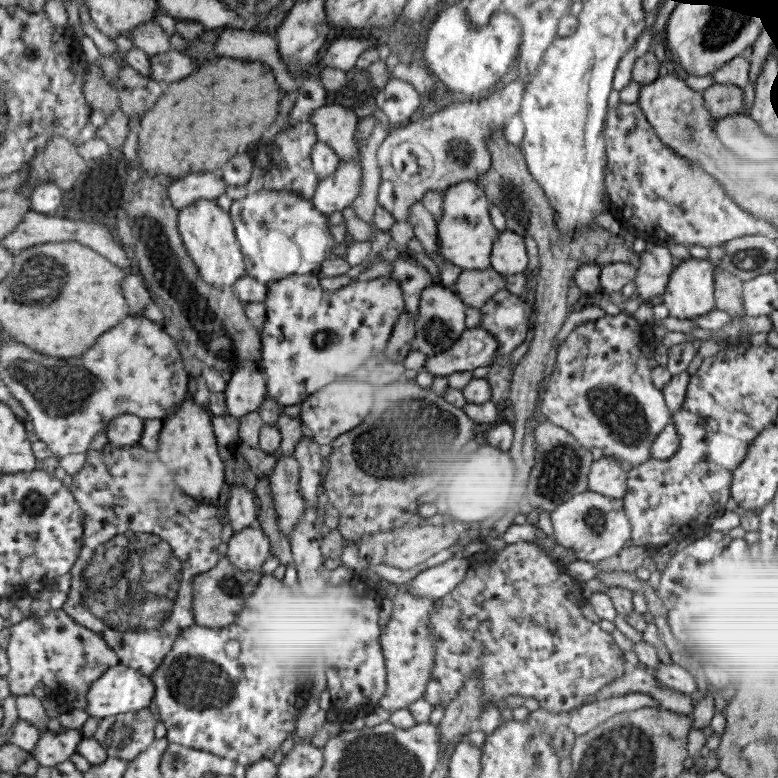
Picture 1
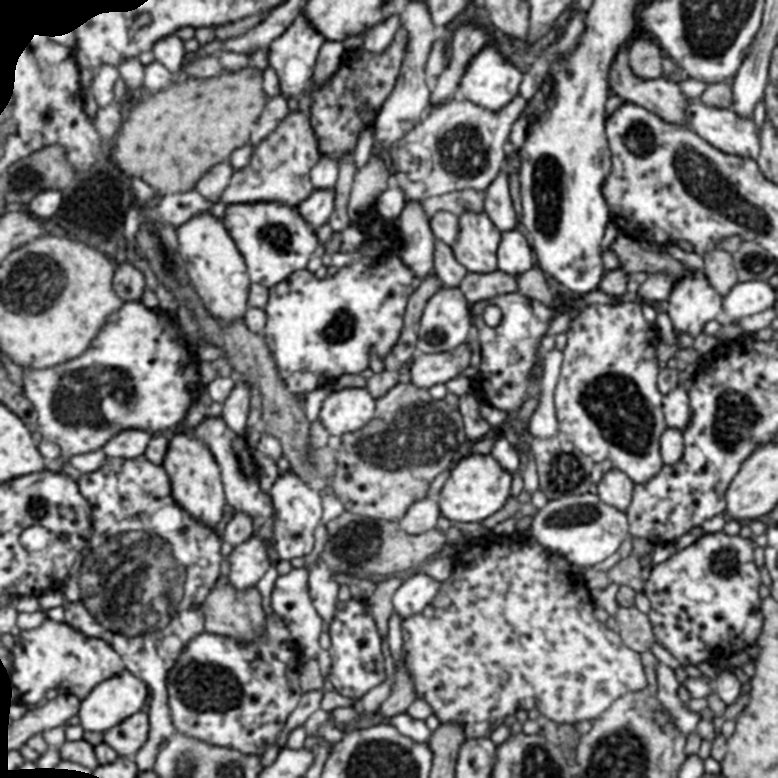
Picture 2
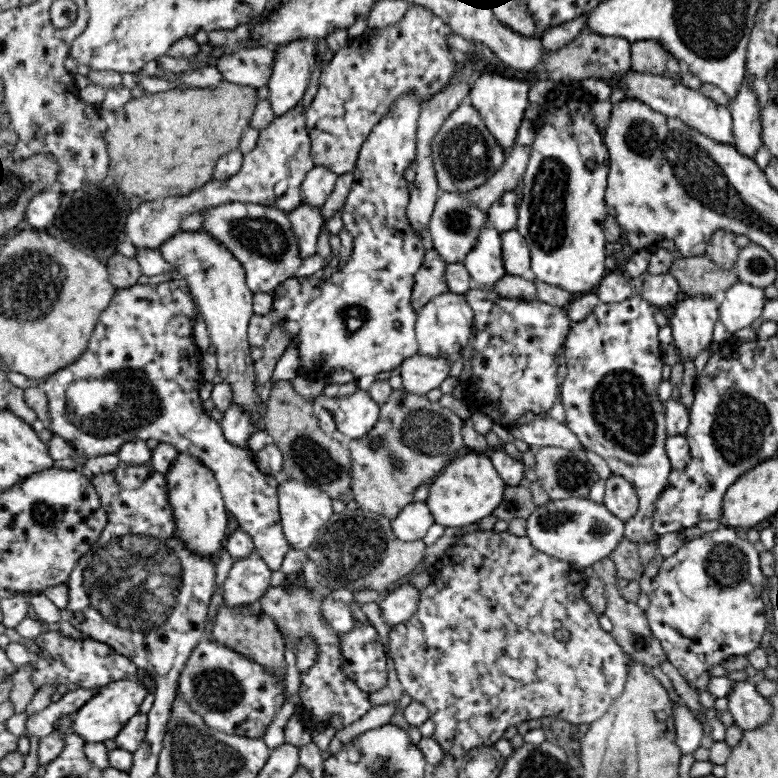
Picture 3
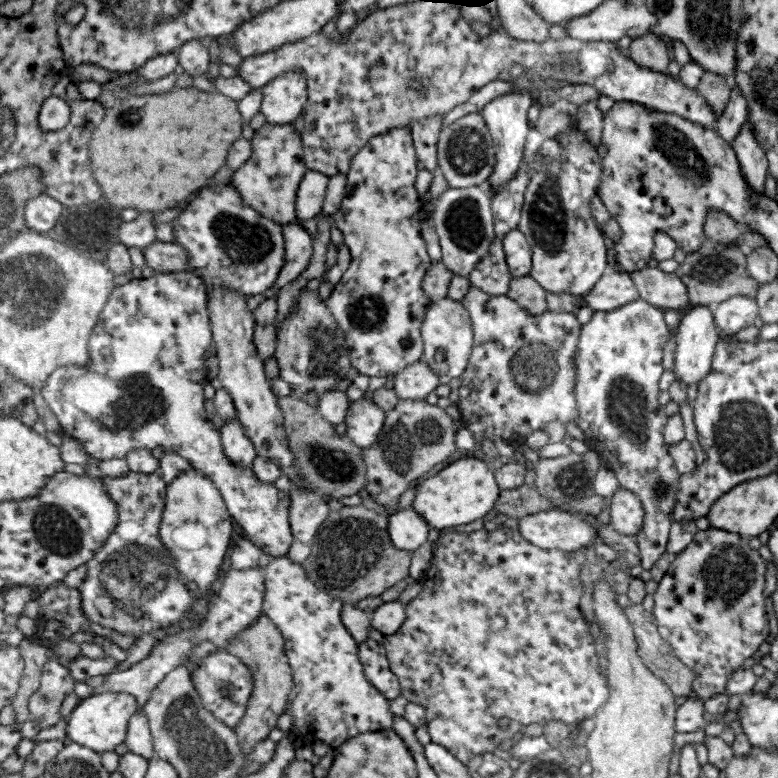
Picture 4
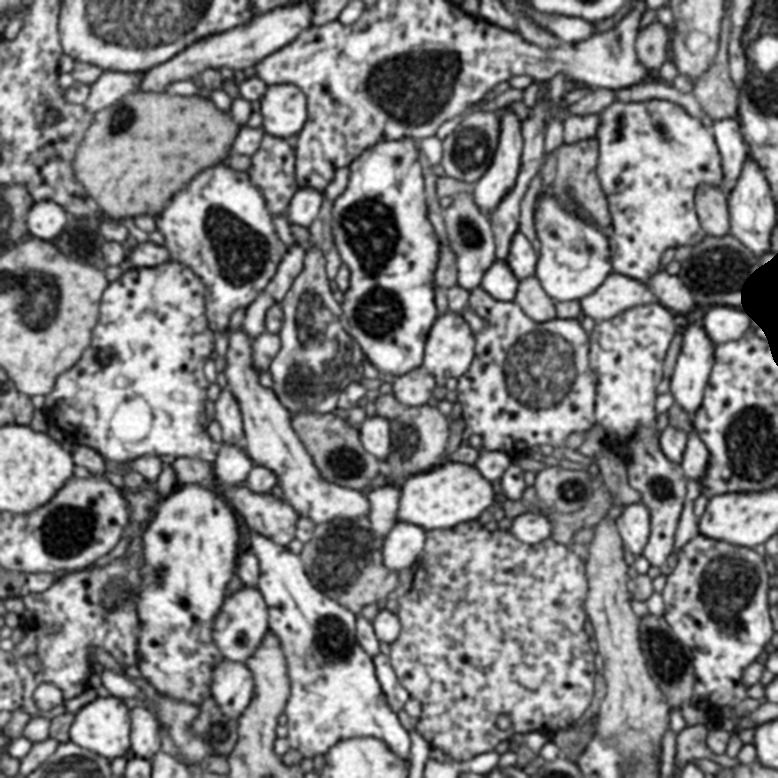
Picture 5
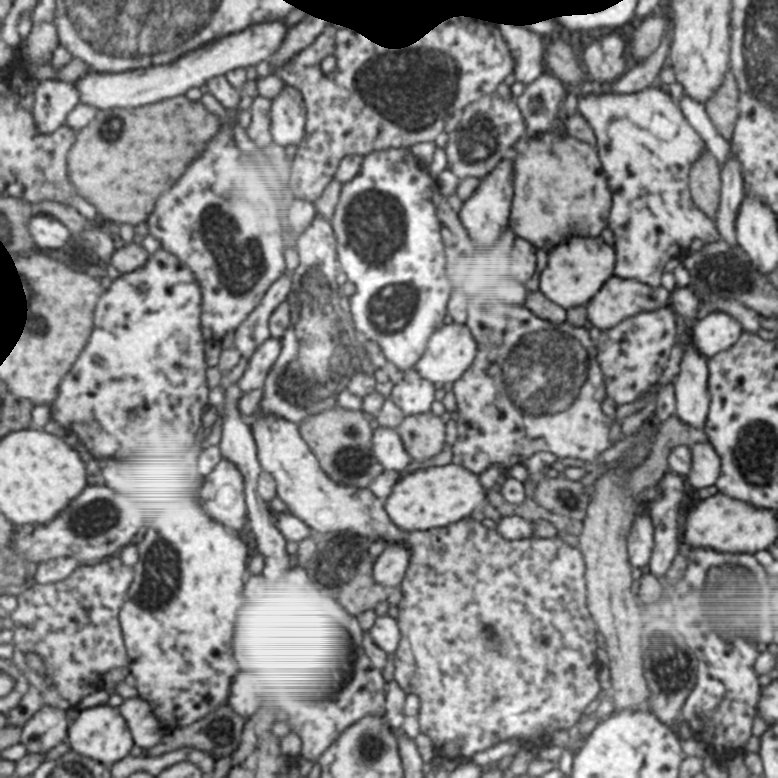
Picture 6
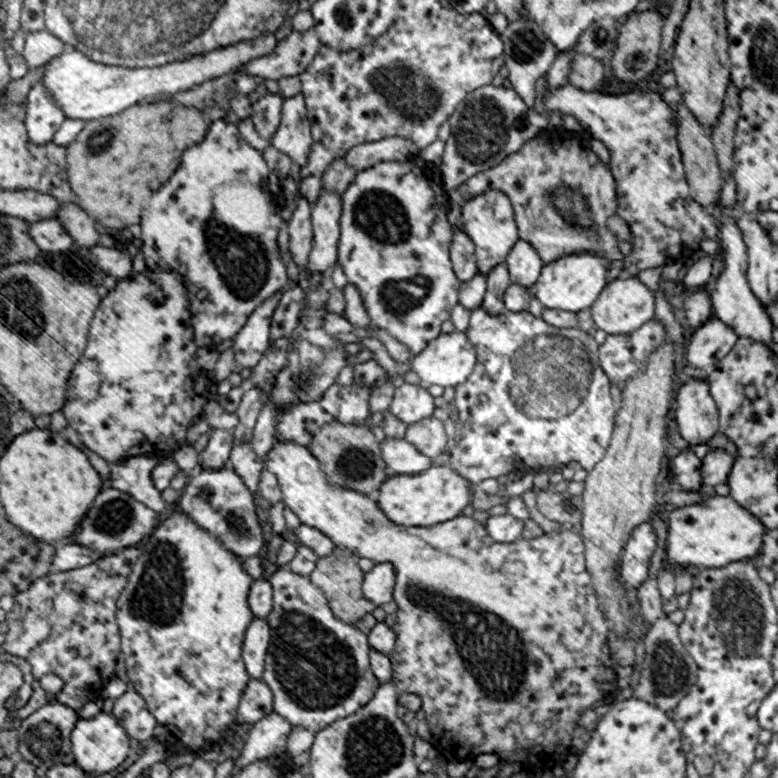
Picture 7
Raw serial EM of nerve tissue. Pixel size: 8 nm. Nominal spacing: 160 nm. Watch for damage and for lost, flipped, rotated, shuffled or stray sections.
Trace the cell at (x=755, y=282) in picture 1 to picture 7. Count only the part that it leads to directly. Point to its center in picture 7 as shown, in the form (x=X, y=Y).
(x=712, y=340)

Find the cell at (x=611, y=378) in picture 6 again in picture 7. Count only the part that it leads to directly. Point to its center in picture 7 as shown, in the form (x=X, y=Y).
(x=621, y=356)

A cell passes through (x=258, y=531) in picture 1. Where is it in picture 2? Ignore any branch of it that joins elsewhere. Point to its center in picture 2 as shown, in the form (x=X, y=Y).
(x=250, y=562)

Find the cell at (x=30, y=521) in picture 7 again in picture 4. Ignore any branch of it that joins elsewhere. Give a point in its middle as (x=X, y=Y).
(x=7, y=461)

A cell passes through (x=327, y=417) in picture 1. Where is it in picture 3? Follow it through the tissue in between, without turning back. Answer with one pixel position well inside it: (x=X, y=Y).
(x=355, y=415)

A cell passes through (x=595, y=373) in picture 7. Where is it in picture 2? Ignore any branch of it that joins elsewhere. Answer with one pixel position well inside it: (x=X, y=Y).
(x=504, y=380)

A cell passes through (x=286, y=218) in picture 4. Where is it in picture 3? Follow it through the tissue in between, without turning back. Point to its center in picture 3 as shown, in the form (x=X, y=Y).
(x=284, y=153)

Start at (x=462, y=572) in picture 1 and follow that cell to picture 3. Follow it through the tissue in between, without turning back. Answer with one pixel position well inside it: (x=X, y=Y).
(x=400, y=606)

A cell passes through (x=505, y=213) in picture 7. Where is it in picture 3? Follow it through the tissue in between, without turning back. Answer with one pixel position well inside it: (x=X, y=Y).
(x=500, y=102)

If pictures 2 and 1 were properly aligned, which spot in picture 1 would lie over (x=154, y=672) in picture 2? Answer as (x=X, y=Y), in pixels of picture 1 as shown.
(x=154, y=672)

